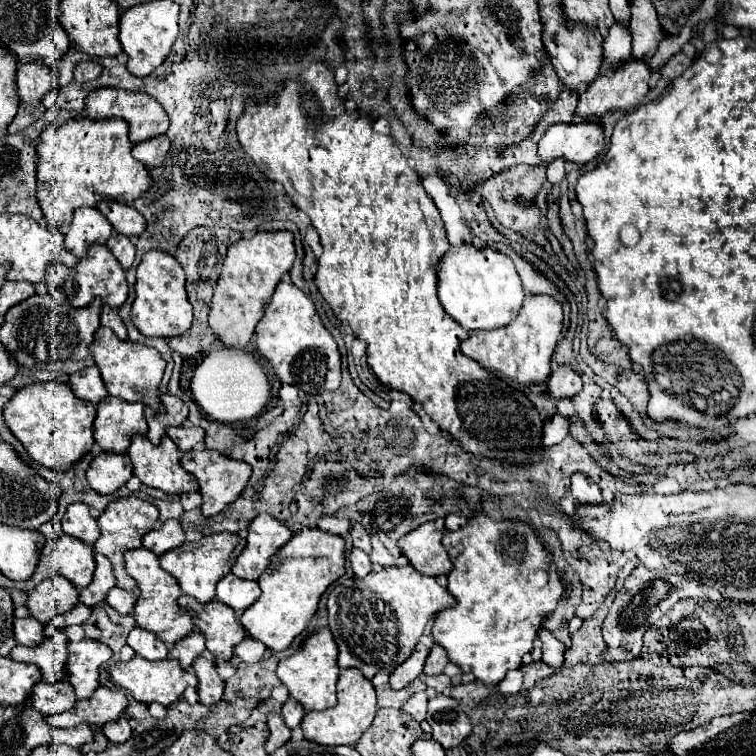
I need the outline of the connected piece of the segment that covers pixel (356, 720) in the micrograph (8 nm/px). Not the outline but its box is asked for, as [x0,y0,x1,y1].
[301,669,377,745]

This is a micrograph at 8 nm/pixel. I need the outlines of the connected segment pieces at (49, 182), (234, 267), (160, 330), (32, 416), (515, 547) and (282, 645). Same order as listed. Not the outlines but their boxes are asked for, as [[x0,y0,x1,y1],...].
[[37,117,151,225],[209,231,295,349],[131,251,191,337],[5,381,95,471],[431,517,563,687],[241,529,345,651]]

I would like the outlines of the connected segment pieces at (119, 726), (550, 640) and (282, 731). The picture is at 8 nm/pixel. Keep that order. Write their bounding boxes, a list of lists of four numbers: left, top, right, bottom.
[[103,717,131,743],[539,629,567,669],[265,713,291,753]]

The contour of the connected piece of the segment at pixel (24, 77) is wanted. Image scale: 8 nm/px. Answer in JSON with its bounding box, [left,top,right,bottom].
[17,63,53,105]

